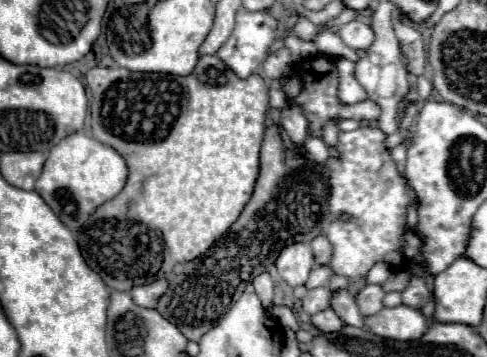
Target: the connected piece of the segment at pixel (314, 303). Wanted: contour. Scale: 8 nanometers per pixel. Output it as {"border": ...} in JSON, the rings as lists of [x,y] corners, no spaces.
{"border":[[[325,286],[313,288],[303,298],[303,310],[307,314],[317,314],[317,312],[321,312],[321,310],[325,310],[329,306],[329,300],[331,300],[329,288],[325,288]]]}

